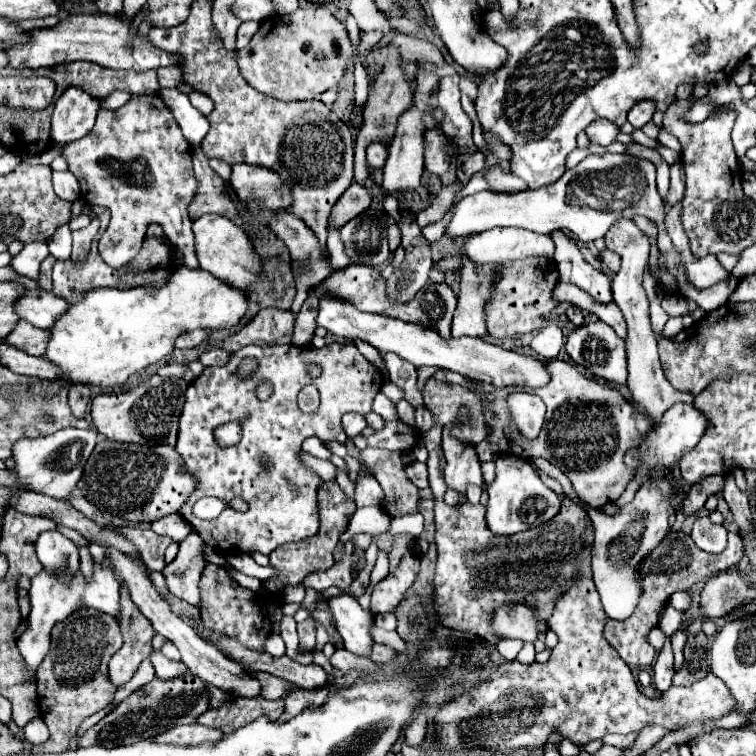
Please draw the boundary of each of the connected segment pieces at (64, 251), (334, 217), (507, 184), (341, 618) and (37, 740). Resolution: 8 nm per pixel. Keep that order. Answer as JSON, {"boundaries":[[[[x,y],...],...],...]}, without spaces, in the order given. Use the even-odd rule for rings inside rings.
{"boundaries":[[[[64,225],[64,229],[58,229],[52,239],[48,241],[50,247],[50,255],[54,255],[56,259],[68,259],[70,257],[70,249],[72,249],[72,231],[68,229],[68,225]]],[[[352,183],[344,195],[336,201],[336,205],[332,207],[330,219],[328,219],[328,227],[330,229],[340,229],[342,225],[346,225],[352,217],[360,215],[364,209],[370,207],[372,201],[372,193],[368,187]]],[[[492,167],[484,173],[488,189],[492,191],[502,191],[505,193],[516,193],[516,191],[524,191],[526,183],[516,177],[516,175],[508,175],[504,173],[500,167]]],[[[350,595],[332,597],[330,609],[334,613],[338,633],[344,639],[346,651],[358,657],[370,657],[372,647],[374,647],[374,637],[372,637],[374,615],[362,609],[358,599]]],[[[30,721],[26,727],[24,727],[24,739],[32,745],[40,745],[48,739],[48,731],[40,731],[40,725],[38,721]]]]}

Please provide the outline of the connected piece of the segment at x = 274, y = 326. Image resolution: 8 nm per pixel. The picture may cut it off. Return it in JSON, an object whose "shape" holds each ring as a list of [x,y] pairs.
{"shape":[[[260,309],[238,333],[226,337],[220,347],[228,353],[234,353],[250,343],[258,345],[274,345],[274,343],[290,343],[292,339],[294,317],[284,309]]]}

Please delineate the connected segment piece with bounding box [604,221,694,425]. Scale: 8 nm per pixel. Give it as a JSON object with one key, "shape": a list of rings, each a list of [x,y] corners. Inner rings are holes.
{"shape":[[[620,221],[620,225],[614,225],[606,233],[606,247],[610,251],[616,251],[622,257],[622,267],[612,279],[612,293],[614,293],[614,303],[620,307],[624,313],[624,319],[628,321],[628,389],[632,395],[632,401],[642,407],[654,425],[658,425],[660,417],[668,407],[672,407],[676,401],[694,401],[692,395],[676,391],[668,379],[662,373],[660,357],[658,357],[658,341],[652,335],[650,327],[650,313],[648,313],[648,297],[642,287],[642,277],[644,277],[644,267],[648,265],[650,257],[650,237],[646,233],[638,233],[638,227],[634,221]]]}

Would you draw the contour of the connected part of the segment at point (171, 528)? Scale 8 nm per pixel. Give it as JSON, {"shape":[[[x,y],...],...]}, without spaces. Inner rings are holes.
{"shape":[[[176,513],[176,515],[168,515],[160,521],[152,523],[152,531],[156,531],[158,535],[168,535],[174,541],[182,541],[192,529],[186,525],[186,521]]]}

